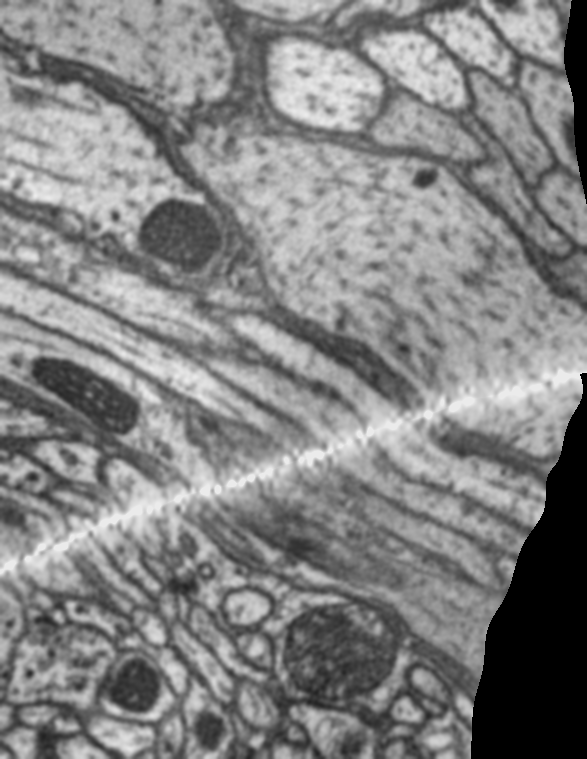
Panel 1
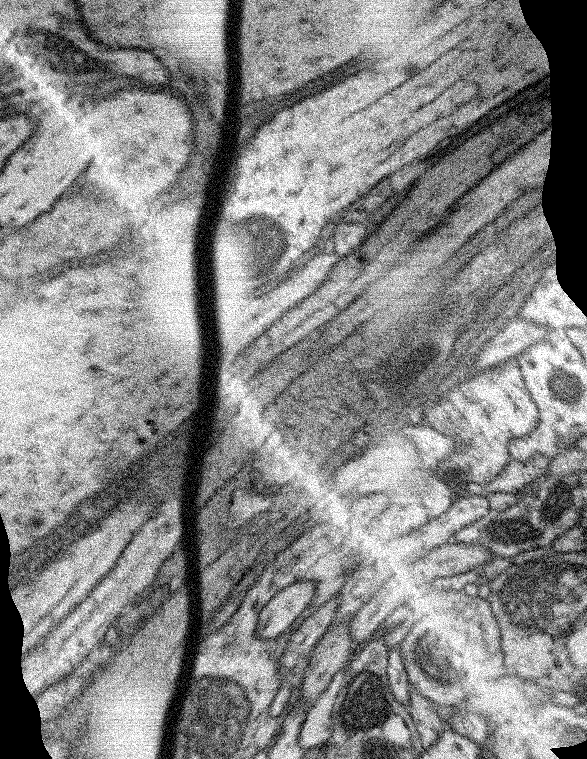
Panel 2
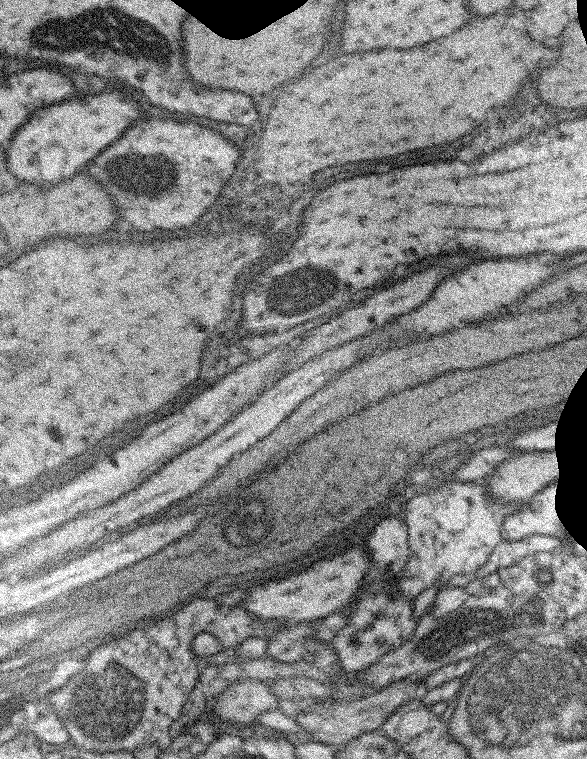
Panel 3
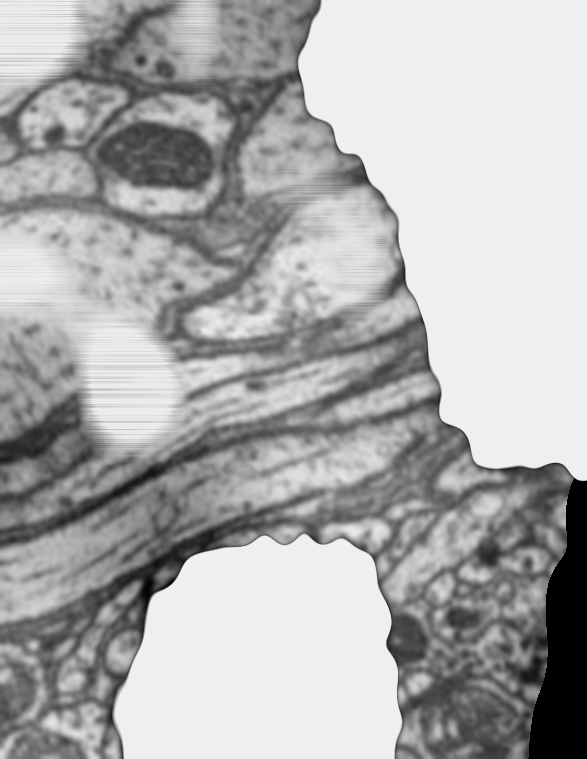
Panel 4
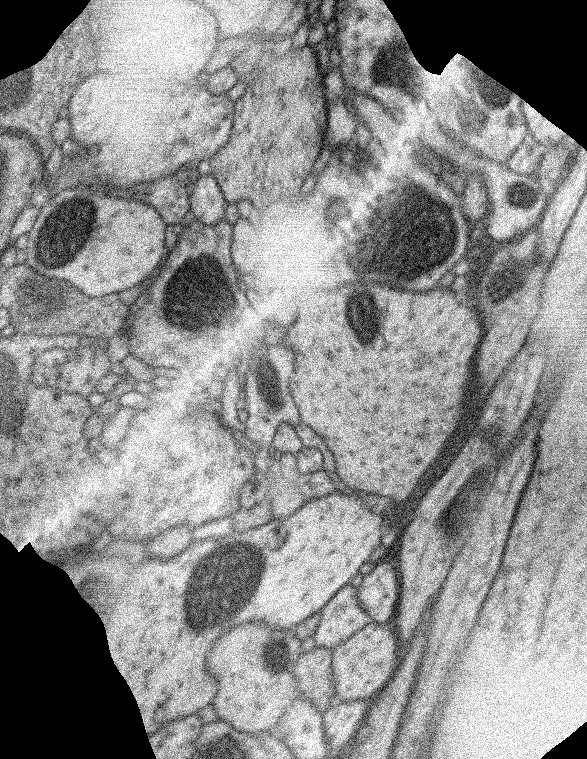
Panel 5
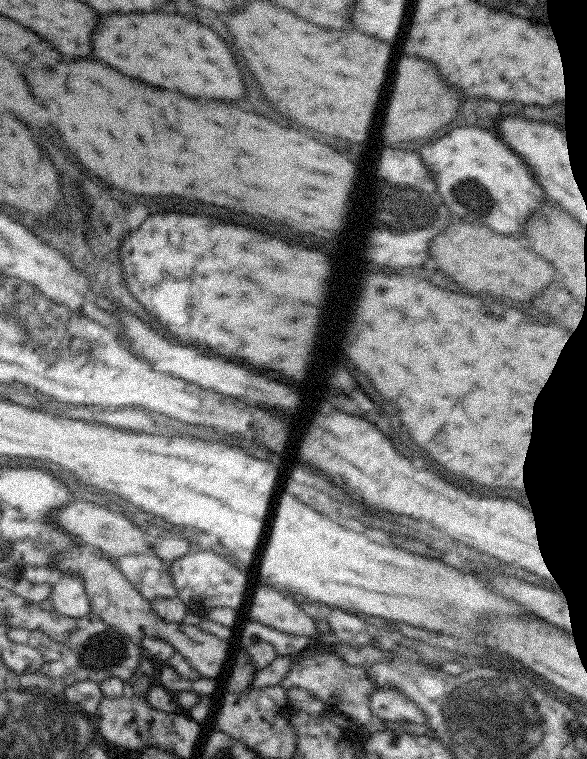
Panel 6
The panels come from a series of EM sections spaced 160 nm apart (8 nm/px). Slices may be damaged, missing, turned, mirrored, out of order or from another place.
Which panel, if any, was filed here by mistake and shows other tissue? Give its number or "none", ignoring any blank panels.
5

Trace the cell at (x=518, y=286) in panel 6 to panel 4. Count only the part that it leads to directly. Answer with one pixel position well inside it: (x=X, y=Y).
(x=60, y=172)

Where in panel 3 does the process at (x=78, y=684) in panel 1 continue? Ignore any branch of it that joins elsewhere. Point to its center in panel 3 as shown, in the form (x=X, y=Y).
(x=423, y=738)

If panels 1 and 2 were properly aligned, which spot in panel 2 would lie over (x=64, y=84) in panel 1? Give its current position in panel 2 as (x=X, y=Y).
(x=366, y=72)

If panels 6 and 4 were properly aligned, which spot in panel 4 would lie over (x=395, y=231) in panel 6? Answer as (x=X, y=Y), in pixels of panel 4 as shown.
(x=112, y=184)

